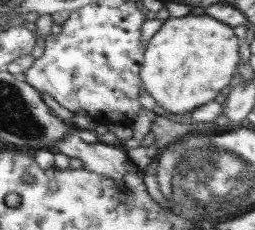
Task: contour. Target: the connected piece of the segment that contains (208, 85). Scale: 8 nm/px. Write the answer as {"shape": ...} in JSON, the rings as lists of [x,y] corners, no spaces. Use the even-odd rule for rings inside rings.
{"shape":[[[210,16],[169,17],[144,46],[139,77],[161,113],[184,114],[210,103],[235,72],[238,39],[226,24]]]}

